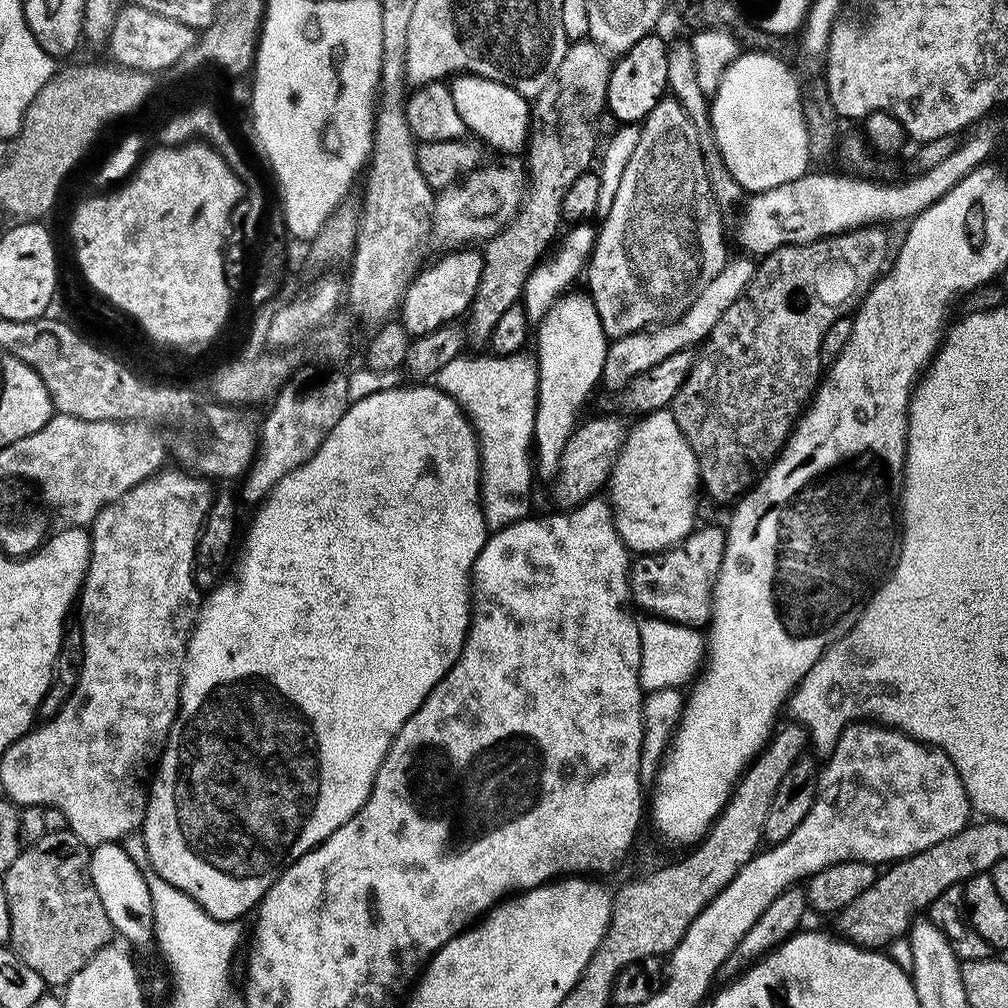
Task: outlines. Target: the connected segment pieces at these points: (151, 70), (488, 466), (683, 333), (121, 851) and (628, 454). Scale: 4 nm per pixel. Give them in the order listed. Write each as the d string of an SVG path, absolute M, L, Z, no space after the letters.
M132 2L129 3L129 8L128 5L121 7L108 35L106 47L112 51L112 56L116 59L113 61L117 65L145 74L160 74L166 68L173 67L181 53L196 43L197 35L197 29Z
M461 354L434 377L435 387L452 396L468 414L480 442L480 498L489 529L505 528L533 511L534 460L530 449L536 435L538 365L531 355Z
M740 254L737 260L736 257L729 259L723 270L696 295L695 300L689 304L686 311L675 318L669 319L667 322L660 322L655 326L641 328L639 332L631 332L624 337L627 340L636 338L638 342L646 342L644 348L650 352L648 354L650 356L650 366L662 362L662 358L670 358L670 354L683 352L699 345L708 337L710 330L714 330L718 318L722 318L722 314L726 314L728 307L743 294L746 286L750 286L750 282L756 273L756 266L757 261L744 254Z
M111 840L105 844L95 845L88 857L90 878L102 898L102 906L106 909L106 918L110 918L113 933L124 940L129 940L136 948L144 948L153 943L152 935L152 903L146 894L132 896L142 888L138 874L138 866L130 862L130 854L126 854L123 843Z
M661 410L647 413L644 424L629 431L624 437L624 444L612 467L612 475L606 485L606 496L616 517L616 529L624 540L624 547L629 550L647 550L662 552L665 548L680 543L689 532L693 531L696 520L696 488L698 492L698 473L696 459L678 426L671 411Z

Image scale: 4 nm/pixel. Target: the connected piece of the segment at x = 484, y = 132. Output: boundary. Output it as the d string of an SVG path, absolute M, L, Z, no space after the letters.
M467 74L457 75L451 81L450 87L458 114L461 115L467 131L473 137L481 136L476 138L485 145L488 143L490 147L497 148L500 152L516 152L520 147L521 151L529 143L530 104L522 94L518 94L505 84Z

